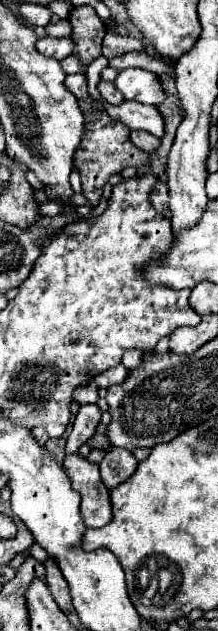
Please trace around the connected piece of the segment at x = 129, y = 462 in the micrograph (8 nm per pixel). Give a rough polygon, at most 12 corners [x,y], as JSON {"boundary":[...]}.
{"boundary":[[111,448],[101,466],[103,484],[115,488],[137,468],[133,452]]}

